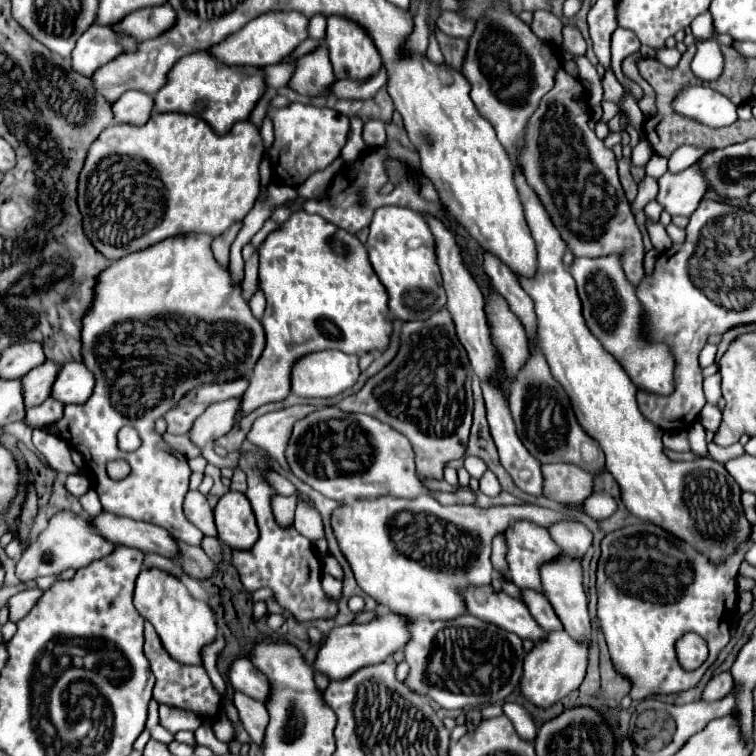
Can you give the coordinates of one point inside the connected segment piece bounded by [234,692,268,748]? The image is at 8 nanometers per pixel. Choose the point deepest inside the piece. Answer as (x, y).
(254, 716)

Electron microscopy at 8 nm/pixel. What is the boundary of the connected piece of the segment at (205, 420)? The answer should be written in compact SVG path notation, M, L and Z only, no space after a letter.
M230 398L208 406L206 412L196 418L192 430L188 432L192 444L196 444L198 448L204 448L206 444L228 434L230 428L234 426L234 416L238 406L240 406L240 398Z

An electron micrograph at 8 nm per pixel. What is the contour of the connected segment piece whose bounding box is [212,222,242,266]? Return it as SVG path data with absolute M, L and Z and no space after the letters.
M238 222L238 224L232 226L232 230L220 234L218 238L214 238L214 242L212 242L212 252L214 252L214 258L218 260L220 266L228 266L228 248L230 248L230 244L234 242L240 226L242 226L242 224Z

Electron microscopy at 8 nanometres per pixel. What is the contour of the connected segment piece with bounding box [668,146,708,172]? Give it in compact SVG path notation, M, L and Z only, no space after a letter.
M680 146L668 160L668 170L678 172L682 168L692 166L704 152L708 152L706 148L694 148L694 146Z

